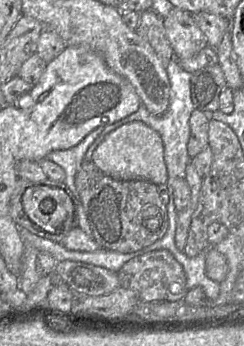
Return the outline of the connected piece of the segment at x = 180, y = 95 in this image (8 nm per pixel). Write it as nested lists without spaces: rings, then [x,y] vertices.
[[[173,57],[169,62],[166,63],[166,71],[170,81],[170,104],[167,111],[160,116],[155,116],[149,113],[147,108],[141,104],[139,109],[132,113],[131,115],[111,124],[104,126],[104,129],[100,136],[91,144],[88,148],[85,158],[86,160],[91,160],[91,157],[98,147],[98,145],[104,140],[104,138],[110,134],[112,131],[121,127],[124,124],[141,121],[157,131],[162,138],[164,146],[164,160],[167,167],[167,186],[169,189],[169,200],[174,200],[174,193],[172,189],[172,183],[175,179],[181,178],[185,179],[186,177],[186,166],[191,161],[190,156],[188,155],[187,144],[190,136],[190,125],[189,119],[192,111],[194,111],[195,106],[191,98],[191,76],[192,74],[185,71],[179,64],[178,60]]]

